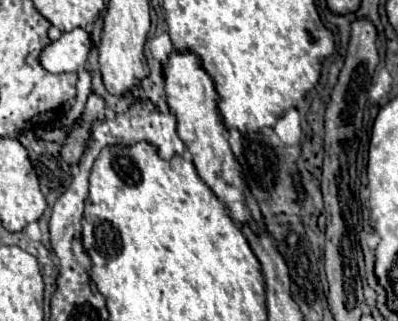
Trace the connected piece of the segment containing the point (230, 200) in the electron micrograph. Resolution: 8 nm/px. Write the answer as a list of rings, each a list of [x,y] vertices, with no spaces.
[[[173,49],[173,53],[169,55],[169,61],[167,61],[167,69],[165,69],[165,97],[167,97],[169,109],[177,117],[179,139],[185,143],[187,151],[191,153],[193,165],[199,173],[199,177],[229,207],[229,213],[237,223],[249,223],[249,219],[253,219],[253,217],[245,203],[247,187],[245,187],[243,179],[239,177],[241,175],[239,165],[227,143],[227,129],[223,125],[219,109],[217,109],[219,95],[215,91],[215,81],[203,69],[197,53]]]

